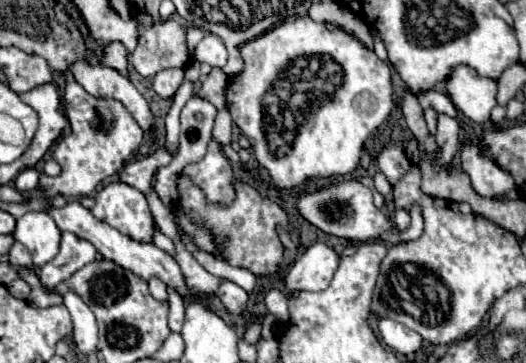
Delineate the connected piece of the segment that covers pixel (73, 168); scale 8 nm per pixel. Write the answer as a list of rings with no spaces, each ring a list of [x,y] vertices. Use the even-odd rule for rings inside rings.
[[[69,78],[65,84],[63,106],[71,124],[71,132],[63,134],[53,146],[53,160],[61,164],[61,174],[55,178],[41,174],[39,178],[39,186],[49,200],[53,200],[57,194],[71,198],[91,196],[97,184],[123,170],[123,166],[135,156],[143,140],[141,126],[119,100],[95,98],[87,94],[83,86],[79,86],[73,78]]]

